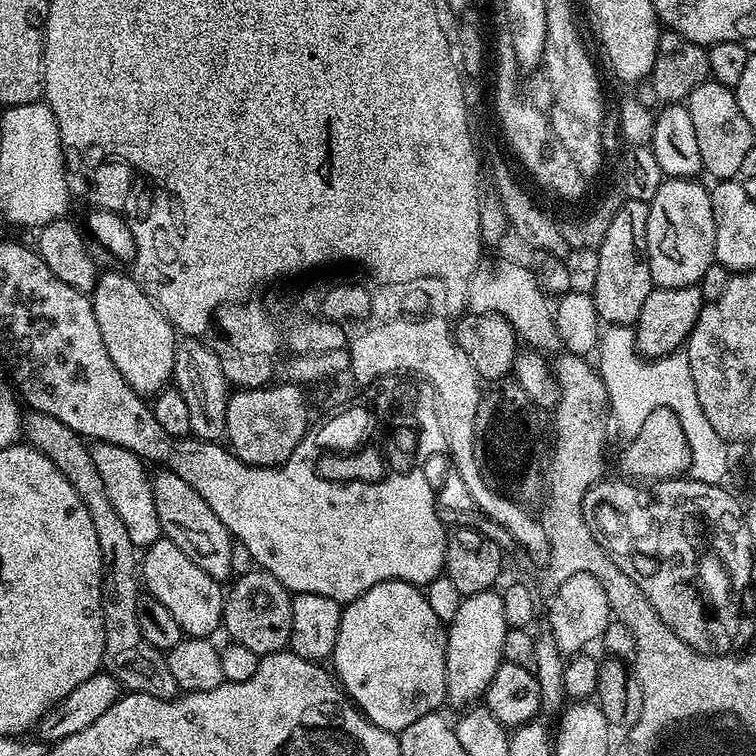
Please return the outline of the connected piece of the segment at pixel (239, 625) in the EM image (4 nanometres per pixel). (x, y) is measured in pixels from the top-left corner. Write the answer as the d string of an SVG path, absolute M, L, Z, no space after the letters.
M255 571L246 573L232 589L227 589L222 628L232 635L229 637L235 643L250 646L250 650L261 657L272 652L283 652L289 647L293 593L269 572Z

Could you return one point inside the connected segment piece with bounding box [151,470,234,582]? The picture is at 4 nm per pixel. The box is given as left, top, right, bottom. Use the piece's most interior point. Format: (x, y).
(184, 518)

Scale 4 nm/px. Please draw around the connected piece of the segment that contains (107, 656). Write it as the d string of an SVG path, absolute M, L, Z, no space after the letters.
M28 410L22 416L22 436L32 447L37 448L74 486L78 498L90 510L90 518L94 522L94 530L98 534L98 546L104 555L104 593L102 594L102 614L104 615L104 663L103 667L120 683L121 689L138 694L150 694L154 698L170 700L177 695L174 674L170 674L165 653L161 649L150 646L146 638L142 638L142 626L138 626L138 606L142 599L142 560L134 542L130 542L130 530L126 530L126 522L122 522L114 502L110 502L110 494L106 494L106 486L102 482L102 474L98 474L98 466L94 466L89 445L66 422L48 416L44 412Z

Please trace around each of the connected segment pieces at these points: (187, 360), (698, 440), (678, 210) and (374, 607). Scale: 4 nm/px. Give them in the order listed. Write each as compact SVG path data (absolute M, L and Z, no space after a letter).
M184 338L177 343L174 350L174 370L172 380L174 386L186 398L186 406L190 409L190 433L197 440L219 441L226 433L226 406L230 395L230 385L226 374L222 374L222 365L218 362L218 354L214 354L211 343L200 338Z
M677 350L655 359L660 363L660 400L664 400L664 407L674 410L678 422L682 422L682 431L685 432L686 442L690 446L687 475L698 482L723 485L724 475L728 472L730 444L718 434L714 434L714 426L710 426L710 422L706 422L706 414L702 414L702 406L698 402L698 390L694 390L694 378L690 374L687 355Z
M664 178L648 204L646 242L653 285L681 288L699 284L702 274L716 259L716 223L712 194L696 178Z
M387 580L363 592L357 600L347 601L340 613L338 642L330 657L331 667L353 704L368 717L371 724L399 734L410 722L418 722L426 714L437 711L445 703L446 625L434 615L423 591L405 580Z

